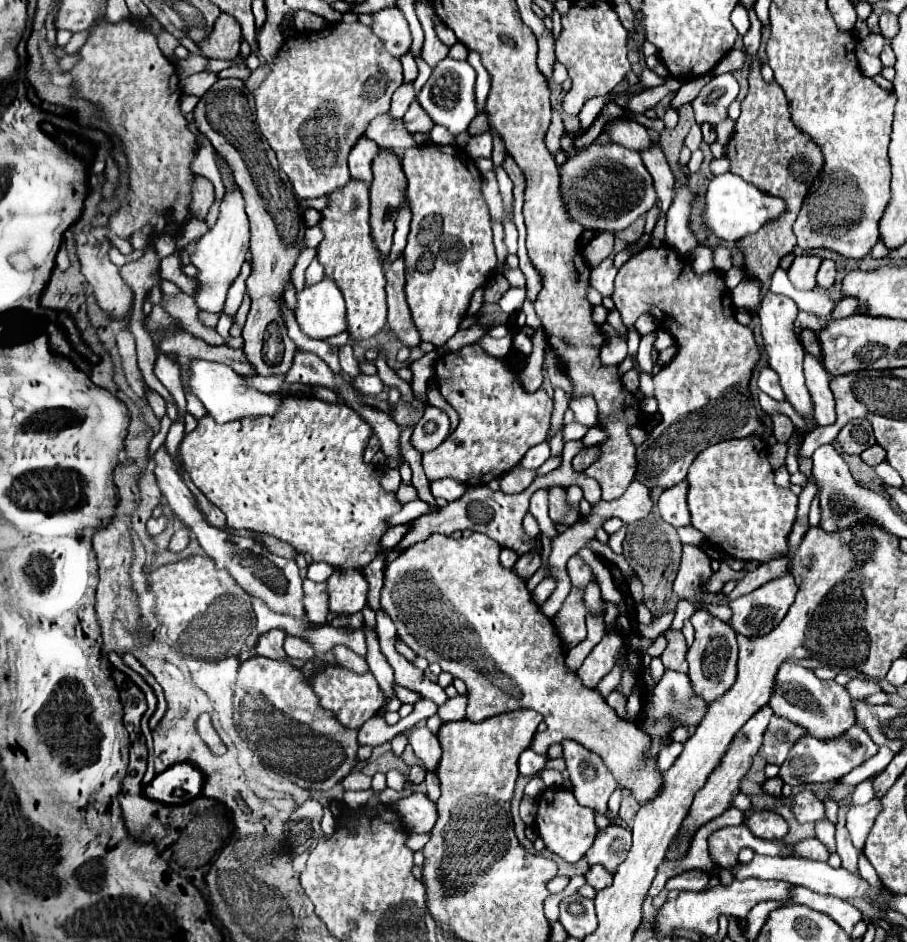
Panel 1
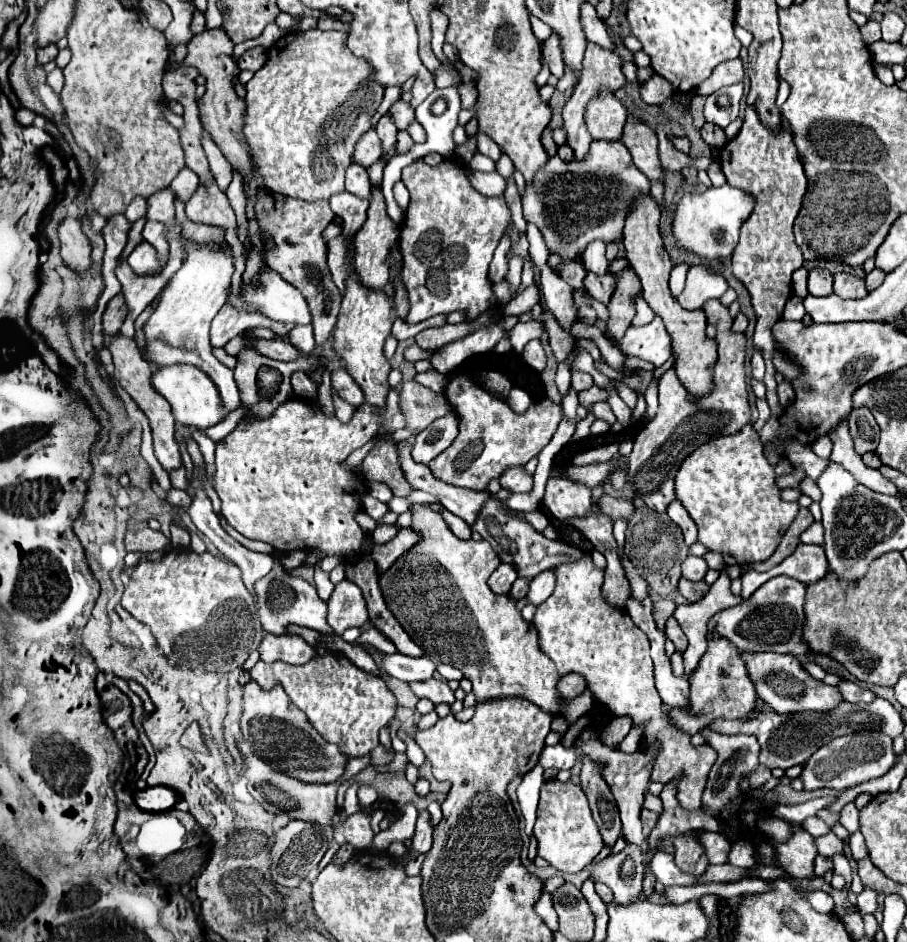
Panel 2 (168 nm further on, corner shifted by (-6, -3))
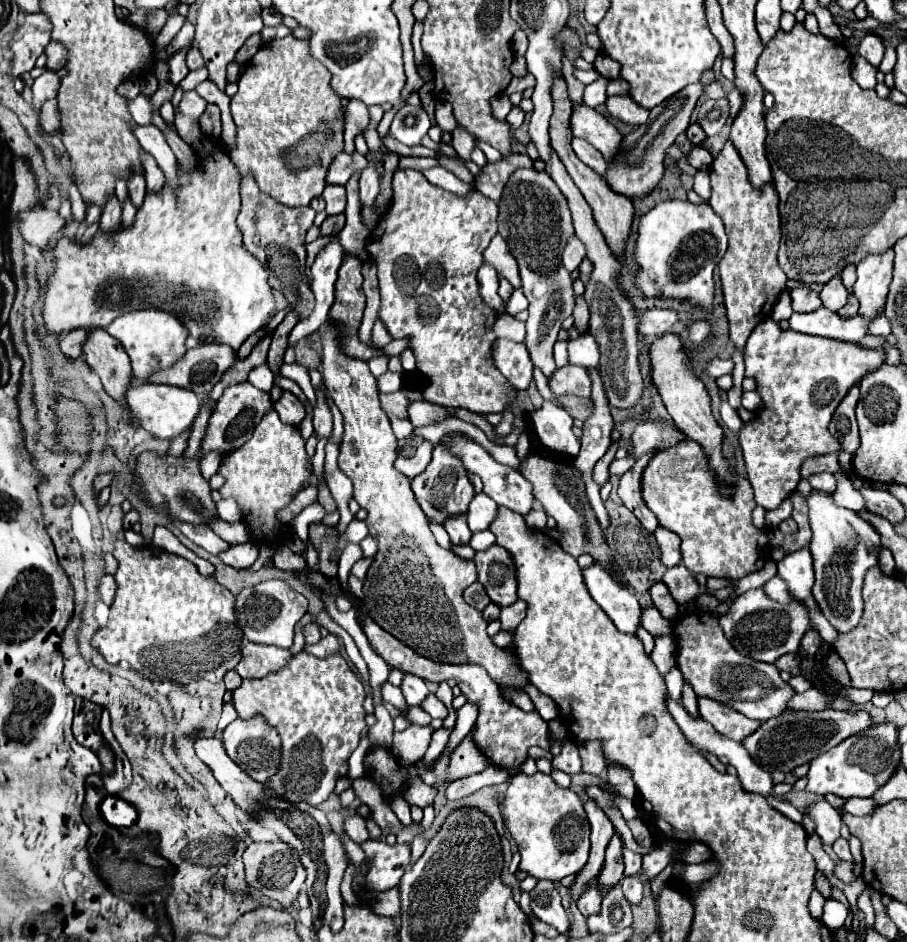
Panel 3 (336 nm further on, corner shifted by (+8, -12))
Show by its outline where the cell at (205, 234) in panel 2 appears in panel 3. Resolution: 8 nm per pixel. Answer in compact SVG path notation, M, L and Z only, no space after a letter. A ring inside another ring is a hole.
M143 151L141 155L143 167L145 167L145 179L147 179L147 193L157 193L163 185L165 185L165 175L163 171L157 167L157 161Z

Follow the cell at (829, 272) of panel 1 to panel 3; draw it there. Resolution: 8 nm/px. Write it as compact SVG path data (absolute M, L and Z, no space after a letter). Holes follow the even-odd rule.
M833 277L829 283L825 283L825 287L821 289L819 293L821 301L823 301L823 307L831 309L831 311L839 311L845 303L847 303L847 289L843 287L841 283L841 277Z

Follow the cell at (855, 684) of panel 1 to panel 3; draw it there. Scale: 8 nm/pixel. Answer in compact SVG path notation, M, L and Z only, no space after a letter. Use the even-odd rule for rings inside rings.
M811 687L809 691L805 693L799 693L795 695L791 701L789 701L789 711L823 711L823 709L829 709L829 697L825 695L825 691L817 689L817 687Z

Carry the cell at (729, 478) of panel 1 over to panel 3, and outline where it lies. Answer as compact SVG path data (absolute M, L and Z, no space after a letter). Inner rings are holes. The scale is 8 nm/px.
M725 437L723 439L723 455L725 461L729 463L729 471L733 475L733 487L731 495L723 495L721 487L717 483L717 477L713 475L713 469L709 467L709 459L705 455L705 449L697 445L693 439L685 439L667 451L657 453L651 463L647 465L643 473L643 499L647 507L657 515L659 525L667 527L669 531L677 533L681 537L681 555L683 555L683 565L693 573L705 573L707 577L725 577L725 579L741 579L765 565L771 557L771 545L767 539L767 529L759 529L753 525L753 509L755 509L755 499L753 499L753 489L751 483L737 473L737 461L733 453L731 441Z

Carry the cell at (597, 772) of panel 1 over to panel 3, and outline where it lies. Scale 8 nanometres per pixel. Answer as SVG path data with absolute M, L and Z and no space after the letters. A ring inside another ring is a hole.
M587 799L583 803L589 825L591 825L591 853L589 853L589 861L587 865L579 871L575 883L571 885L571 897L579 899L581 893L585 891L587 881L591 881L603 867L603 859L605 859L605 847L613 835L613 823L609 821L609 817L605 815L605 811L601 811L601 807L597 807L595 799Z

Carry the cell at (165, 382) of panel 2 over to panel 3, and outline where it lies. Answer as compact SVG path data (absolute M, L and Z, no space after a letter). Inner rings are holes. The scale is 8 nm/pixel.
M141 383L131 385L125 395L129 413L133 419L139 421L139 425L147 431L151 431L159 439L173 439L187 431L193 423L193 417L197 415L197 395L193 391L185 391L183 387L169 387L159 383Z

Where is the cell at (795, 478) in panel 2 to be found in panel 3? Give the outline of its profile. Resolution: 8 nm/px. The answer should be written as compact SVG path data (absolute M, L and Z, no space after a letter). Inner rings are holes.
M765 319L753 329L745 347L745 375L755 377L757 393L763 399L763 409L757 411L755 421L745 423L739 433L739 443L743 449L747 479L753 485L757 505L765 509L777 509L783 499L795 491L801 479L799 467L805 457L839 451L837 439L829 433L833 411L845 397L845 391L853 387L853 383L859 383L867 373L877 371L883 363L885 353L881 349L867 349L859 343L841 343L837 339L823 339L817 335L799 335L791 329L783 331L773 319Z

